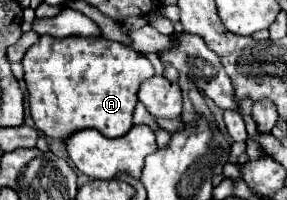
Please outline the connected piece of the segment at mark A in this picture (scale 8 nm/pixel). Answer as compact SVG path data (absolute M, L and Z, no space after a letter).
M44 34L40 36L38 44L28 48L26 56L22 58L22 66L24 66L24 82L28 90L30 114L34 124L42 134L60 142L66 142L66 138L70 138L74 132L86 128L94 128L106 138L124 136L132 128L132 112L138 102L138 88L144 80L154 76L152 64L132 48L106 38L88 40L82 36L68 36L62 40L54 40L52 36Z

